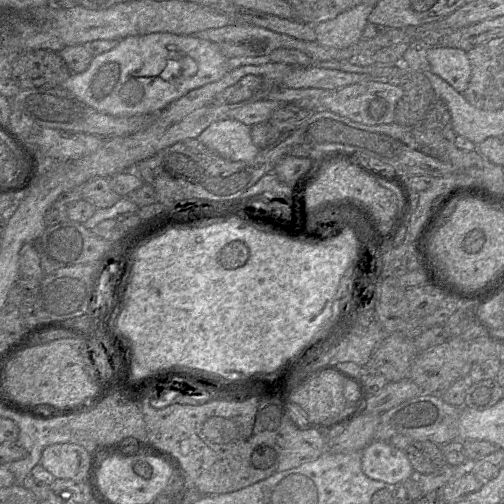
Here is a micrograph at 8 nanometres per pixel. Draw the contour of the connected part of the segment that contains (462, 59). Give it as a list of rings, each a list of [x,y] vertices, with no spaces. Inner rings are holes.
[[[433,47],[427,51],[427,69],[464,93],[471,78],[467,52],[457,48]]]

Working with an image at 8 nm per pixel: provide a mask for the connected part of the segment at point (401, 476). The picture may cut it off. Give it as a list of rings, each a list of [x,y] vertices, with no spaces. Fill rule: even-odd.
[[[373,440],[362,450],[362,470],[371,479],[394,486],[412,478],[414,469],[404,450],[388,441]]]

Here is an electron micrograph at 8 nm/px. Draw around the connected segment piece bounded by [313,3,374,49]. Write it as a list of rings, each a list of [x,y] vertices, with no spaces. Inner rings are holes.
[[[359,4],[335,18],[314,26],[316,41],[323,47],[342,49],[357,43],[368,23],[373,4]]]

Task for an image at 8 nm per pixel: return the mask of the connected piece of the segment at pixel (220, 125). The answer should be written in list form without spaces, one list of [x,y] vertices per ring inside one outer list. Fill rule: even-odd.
[[[219,120],[203,130],[197,139],[226,160],[249,161],[260,151],[252,142],[250,129],[236,120]]]

